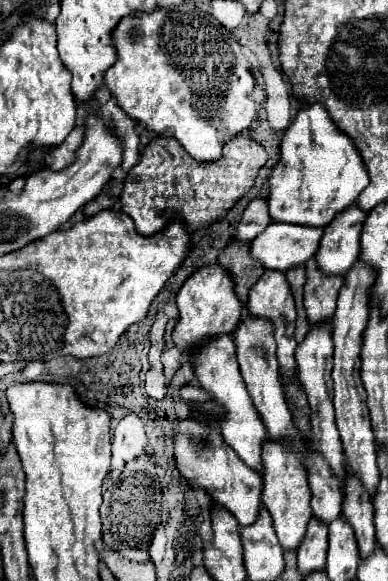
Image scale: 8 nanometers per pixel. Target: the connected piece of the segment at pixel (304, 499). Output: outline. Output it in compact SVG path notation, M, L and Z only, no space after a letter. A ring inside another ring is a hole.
M268 438L264 444L264 508L270 512L274 520L274 530L278 534L280 546L284 550L296 550L300 546L300 540L304 540L306 526L312 520L312 510L310 510L310 486L306 478L306 470L302 466L302 460L294 456L284 444L274 442Z

